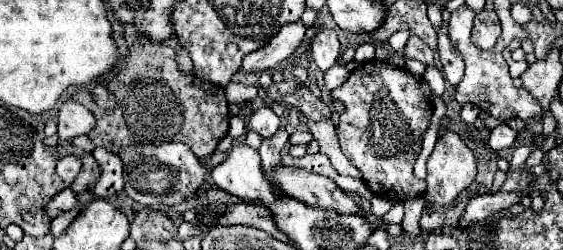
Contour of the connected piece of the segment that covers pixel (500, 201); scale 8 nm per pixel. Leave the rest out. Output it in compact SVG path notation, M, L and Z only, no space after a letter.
M526 187L522 191L498 191L494 195L492 193L478 195L466 207L466 211L464 211L458 227L466 229L472 221L482 221L482 219L490 217L492 213L498 213L500 209L508 209L510 205L520 203L522 197L530 197L530 187Z

